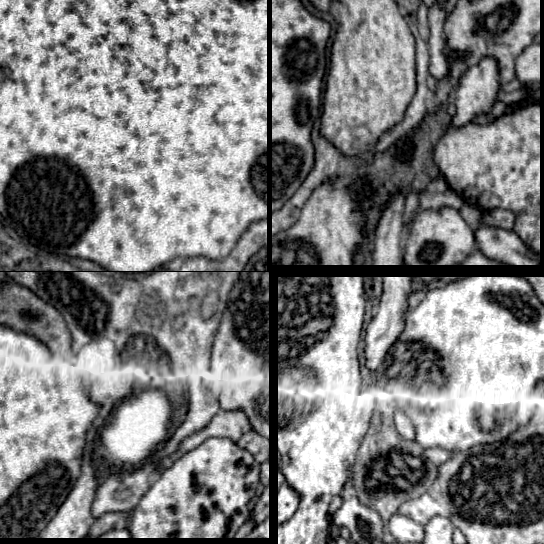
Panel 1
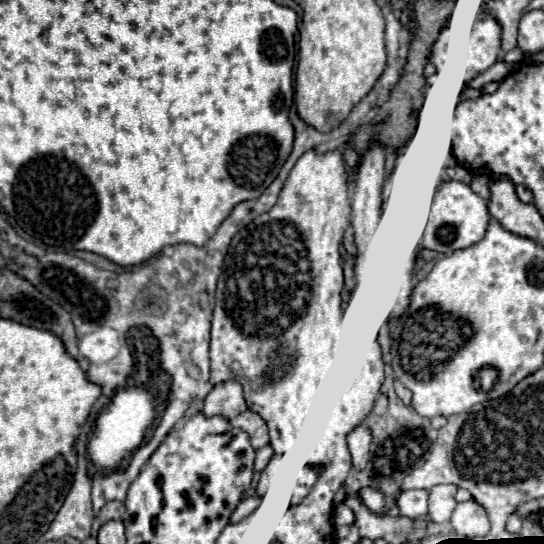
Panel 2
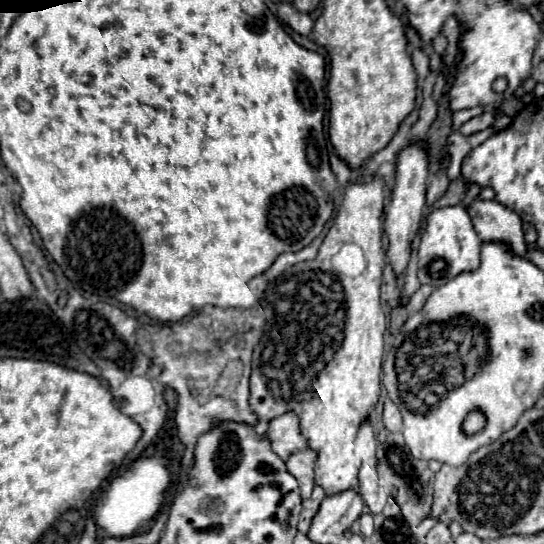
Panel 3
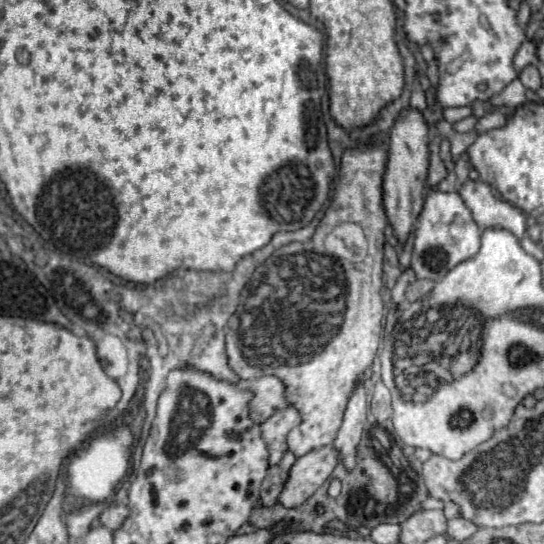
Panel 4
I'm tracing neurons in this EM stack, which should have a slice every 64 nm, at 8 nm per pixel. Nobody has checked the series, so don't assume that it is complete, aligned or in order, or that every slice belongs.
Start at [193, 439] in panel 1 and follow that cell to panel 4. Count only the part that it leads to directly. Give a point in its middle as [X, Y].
[266, 400]

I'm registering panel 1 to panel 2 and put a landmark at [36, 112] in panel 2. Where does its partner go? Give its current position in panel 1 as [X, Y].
[47, 117]

